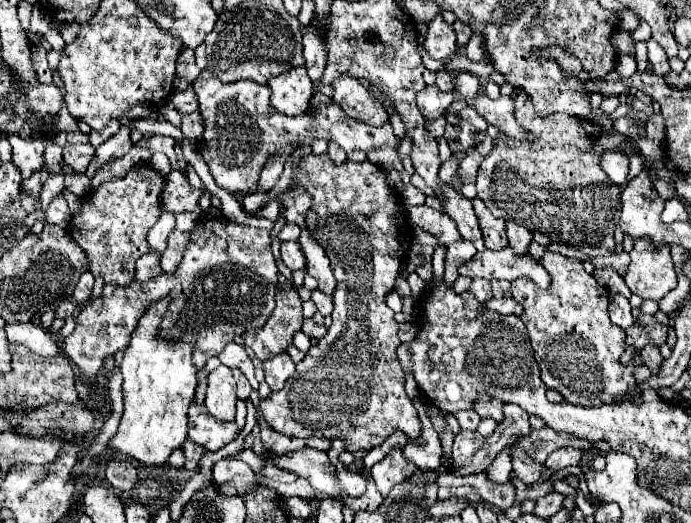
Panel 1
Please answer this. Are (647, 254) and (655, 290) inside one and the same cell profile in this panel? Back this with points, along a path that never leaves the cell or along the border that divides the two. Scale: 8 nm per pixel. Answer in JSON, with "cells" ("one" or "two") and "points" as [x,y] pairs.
{"cells":"one","points":[[651,281]]}

